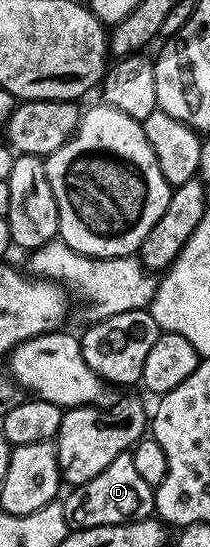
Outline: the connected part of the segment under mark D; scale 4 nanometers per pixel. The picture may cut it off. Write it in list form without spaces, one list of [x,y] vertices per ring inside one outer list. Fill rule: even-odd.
[[[130,452],[119,453],[101,475],[89,479],[84,485],[76,485],[63,501],[63,510],[68,526],[72,530],[91,527],[105,527],[107,524],[133,523],[152,516],[155,507],[153,487],[141,479],[133,467]]]

